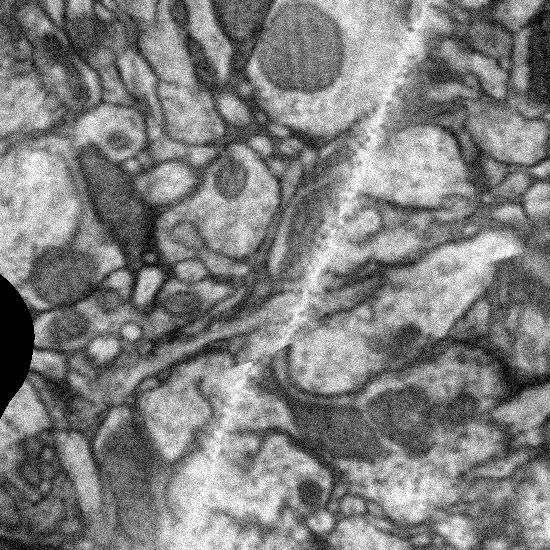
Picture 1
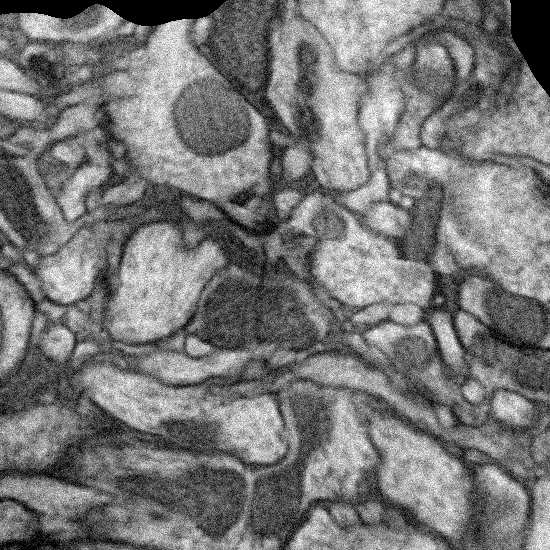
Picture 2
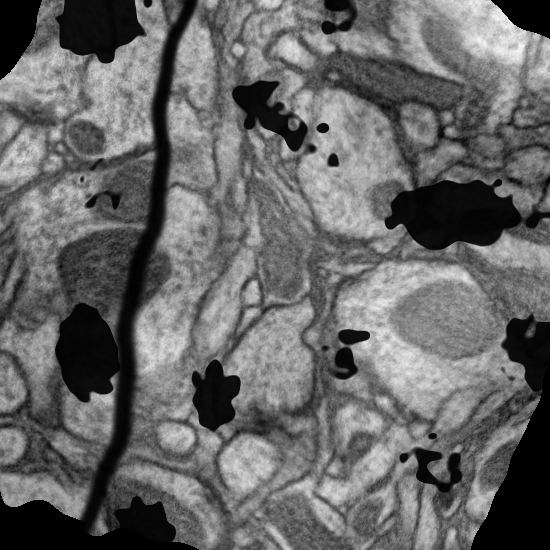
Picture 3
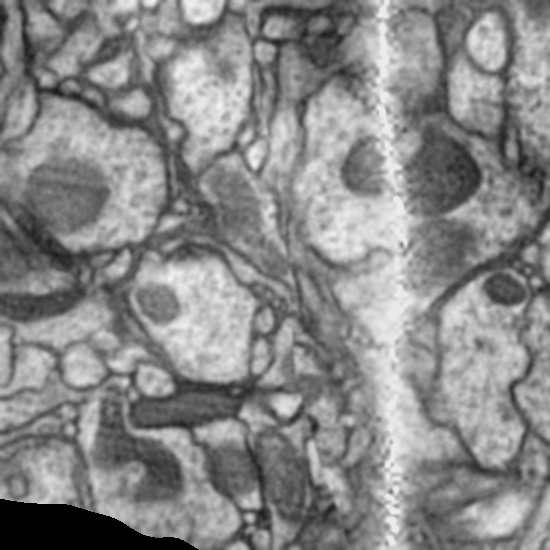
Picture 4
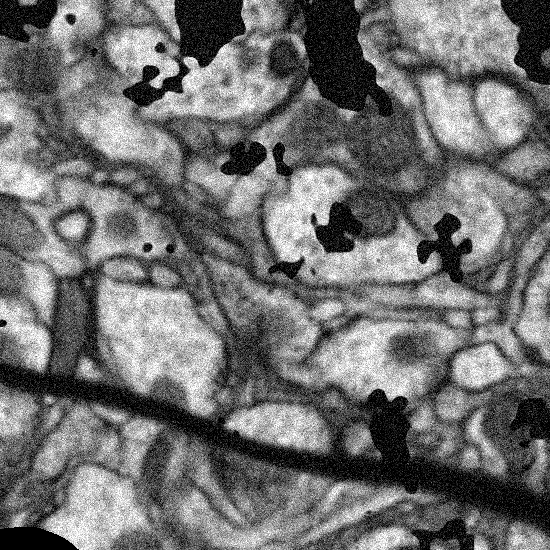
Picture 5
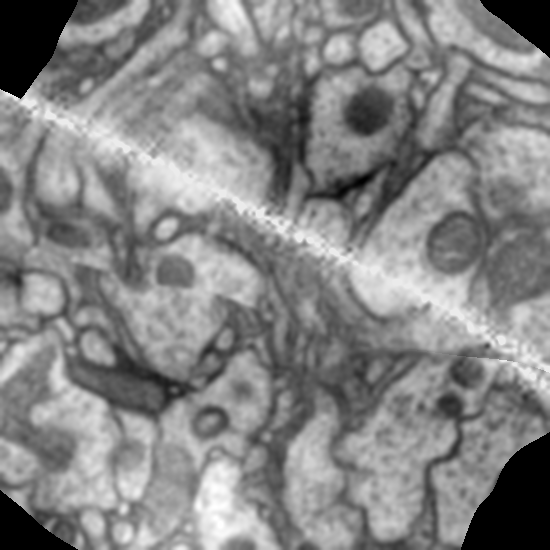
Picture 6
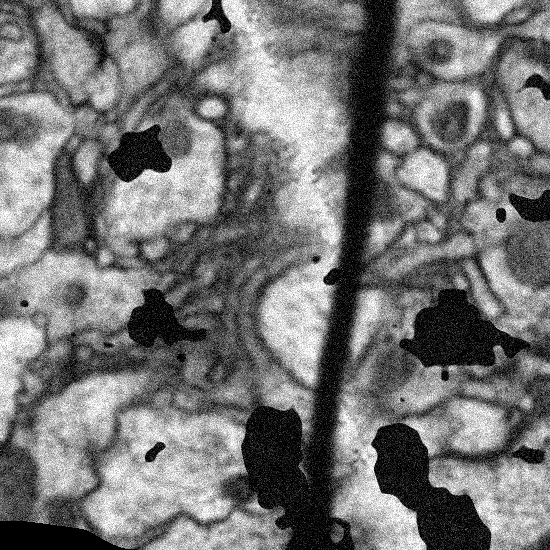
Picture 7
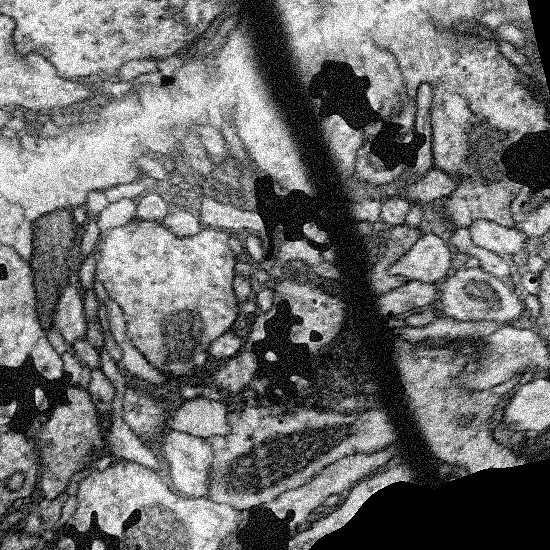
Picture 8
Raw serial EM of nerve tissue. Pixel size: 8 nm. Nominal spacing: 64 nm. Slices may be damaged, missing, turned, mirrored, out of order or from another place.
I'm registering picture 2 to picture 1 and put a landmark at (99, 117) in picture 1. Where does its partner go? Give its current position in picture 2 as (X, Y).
(425, 158)

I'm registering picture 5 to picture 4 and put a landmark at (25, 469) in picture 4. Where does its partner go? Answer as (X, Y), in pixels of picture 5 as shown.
(1, 432)

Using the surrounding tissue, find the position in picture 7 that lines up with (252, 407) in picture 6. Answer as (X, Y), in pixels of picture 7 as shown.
(104, 317)

